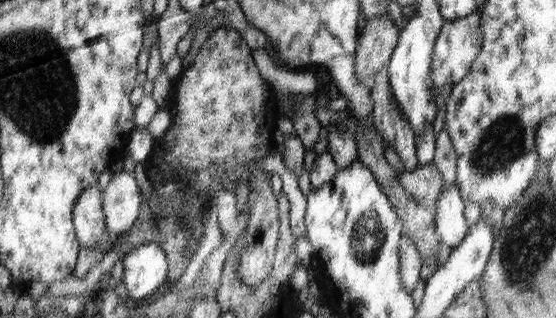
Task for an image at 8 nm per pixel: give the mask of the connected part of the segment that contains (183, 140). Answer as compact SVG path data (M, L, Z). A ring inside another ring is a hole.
M218 27L214 29L212 32L210 32L208 38L206 41L202 44L202 47L200 48L200 51L198 52L198 55L196 56L196 59L194 62L192 62L192 65L188 67L187 69L182 68L181 73L176 79L171 80L171 91L169 94L169 102L167 104L167 108L172 108L174 110L174 117L172 117L172 121L170 121L170 125L168 125L168 129L166 129L166 132L164 134L155 137L155 144L154 148L152 149L152 154L149 156L149 160L144 163L146 166L146 176L148 176L148 182L150 182L150 188L152 188L152 191L150 191L150 197L148 199L143 199L143 204L140 209L140 215L138 216L138 219L134 221L134 225L127 231L124 232L122 235L118 235L117 237L112 237L112 239L108 243L108 247L106 251L118 251L119 254L122 256L129 254L134 248L138 248L138 246L141 246L142 244L148 243L148 242L157 242L158 245L161 246L163 250L165 250L165 253L167 256L169 256L169 264L170 264L170 281L172 283L177 282L180 277L183 275L185 272L187 266L189 265L191 259L193 258L195 251L198 249L198 246L200 245L201 241L203 240L203 235L205 232L203 231L202 234L200 234L200 242L198 244L194 244L197 248L194 248L192 250L192 256L188 256L190 252L187 252L188 246L193 242L193 235L195 234L195 226L196 226L196 220L197 218L200 218L200 222L204 222L206 220L206 214L210 212L210 208L212 208L212 203L214 202L214 198L216 198L216 194L218 194L218 190L229 190L229 191L234 191L236 188L236 182L244 182L246 186L248 186L248 190L250 190L250 194L248 194L248 199L246 199L246 203L244 204L244 209L243 210L250 210L250 213L247 214L247 226L246 226L246 231L245 231L245 236L246 236L246 242L244 242L244 248L242 248L242 258L240 258L240 266L238 266L238 274L240 275L240 281L247 286L255 286L258 284L261 284L268 276L269 273L272 271L272 265L273 261L275 260L275 249L277 247L277 242L278 242L278 237L279 237L279 230L280 230L280 220L279 220L279 208L278 208L278 202L276 202L276 196L274 196L274 192L272 192L272 188L270 188L270 171L266 171L266 169L262 169L262 164L264 164L265 157L268 156L266 152L270 152L270 150L274 150L274 146L270 146L270 142L272 142L272 134L277 130L277 119L280 117L280 112L278 112L279 108L277 108L278 105L278 100L279 100L279 95L275 95L274 90L269 86L268 82L266 82L259 73L258 68L256 68L256 64L254 64L254 58L250 56L250 48L248 48L248 44L242 40L242 35L240 35L240 32L238 32L236 29L223 29L222 27ZM152 212L159 212L161 217L160 220L157 220L157 223L154 223L154 220L151 220L152 217Z

